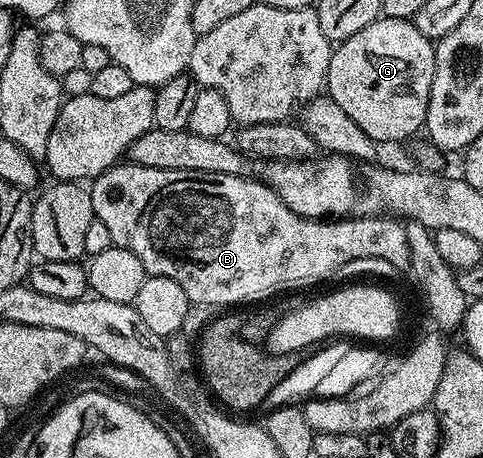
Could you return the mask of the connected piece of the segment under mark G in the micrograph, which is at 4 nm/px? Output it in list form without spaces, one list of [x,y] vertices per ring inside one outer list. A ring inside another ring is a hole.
[[[380,16],[368,28],[360,28],[356,36],[337,43],[333,47],[326,73],[325,93],[344,108],[346,115],[360,126],[376,143],[405,143],[426,124],[428,100],[432,92],[434,75],[435,43],[408,18],[387,18]]]

